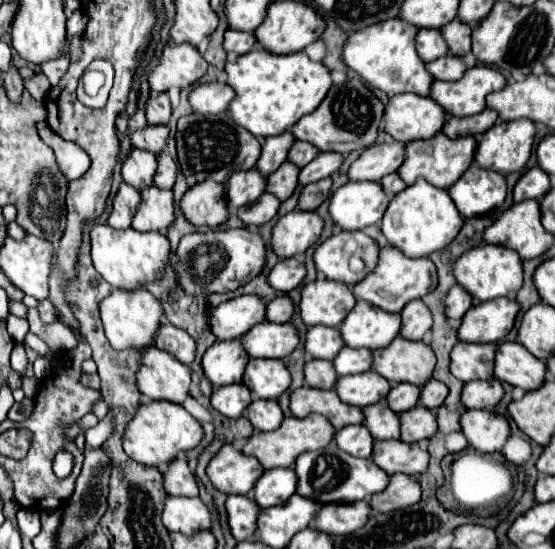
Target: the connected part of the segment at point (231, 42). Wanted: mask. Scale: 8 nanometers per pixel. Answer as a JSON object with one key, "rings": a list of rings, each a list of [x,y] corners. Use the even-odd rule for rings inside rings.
{"rings":[[[228,29],[226,35],[224,35],[224,49],[228,53],[244,55],[244,53],[250,53],[254,47],[256,47],[254,33],[242,33],[242,31]]]}

